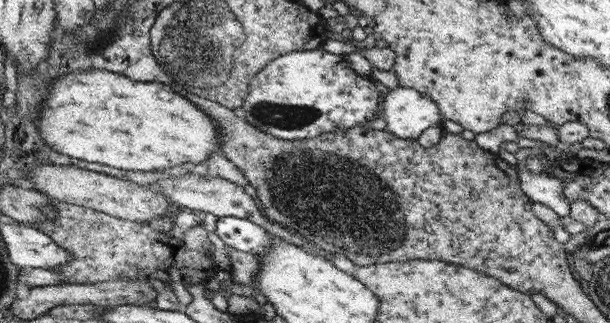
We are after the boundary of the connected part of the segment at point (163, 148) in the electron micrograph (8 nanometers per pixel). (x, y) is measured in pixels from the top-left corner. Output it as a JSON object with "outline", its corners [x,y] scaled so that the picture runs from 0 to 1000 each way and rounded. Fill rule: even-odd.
{"outline":[[[169,214],[116,220],[116,232],[93,245],[67,331],[61,393],[64,418],[84,461],[133,498],[166,505],[169,517],[189,517],[198,529],[264,529],[293,505],[323,511],[343,492],[346,474],[359,467],[362,449],[359,387],[320,331],[316,313],[287,288],[277,263],[215,251],[205,232],[189,232]]]}

